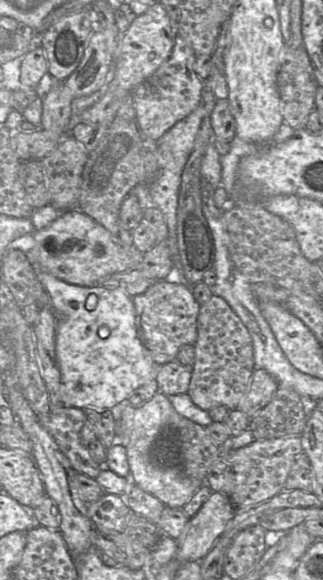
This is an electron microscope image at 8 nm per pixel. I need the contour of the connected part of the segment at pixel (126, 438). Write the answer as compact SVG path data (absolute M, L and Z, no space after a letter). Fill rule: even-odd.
M157 391L140 407L125 406L118 423L121 425L121 443L124 445L129 464L129 479L143 491L155 496L165 506L181 509L204 480L187 476L179 464L162 466L153 459L153 450L158 441L172 432L173 417L178 415L167 395Z

